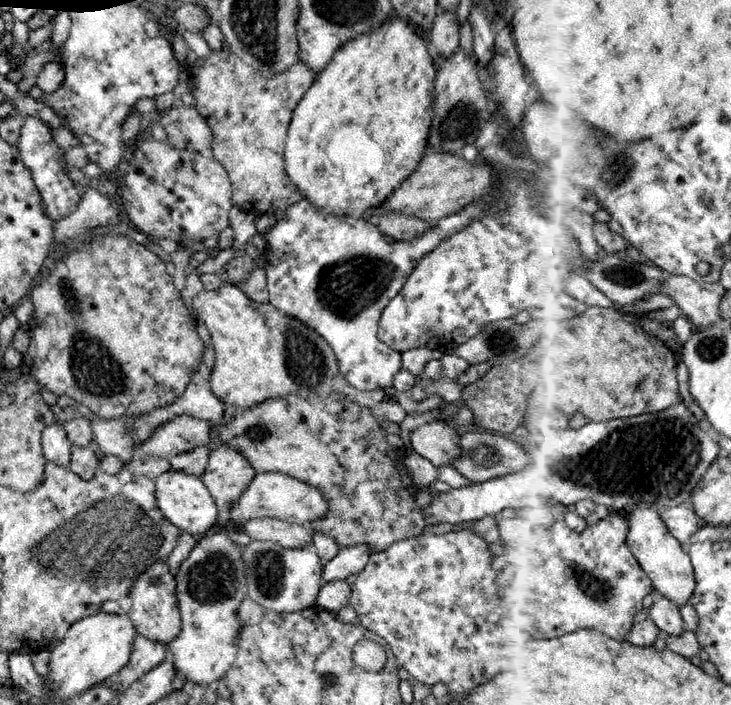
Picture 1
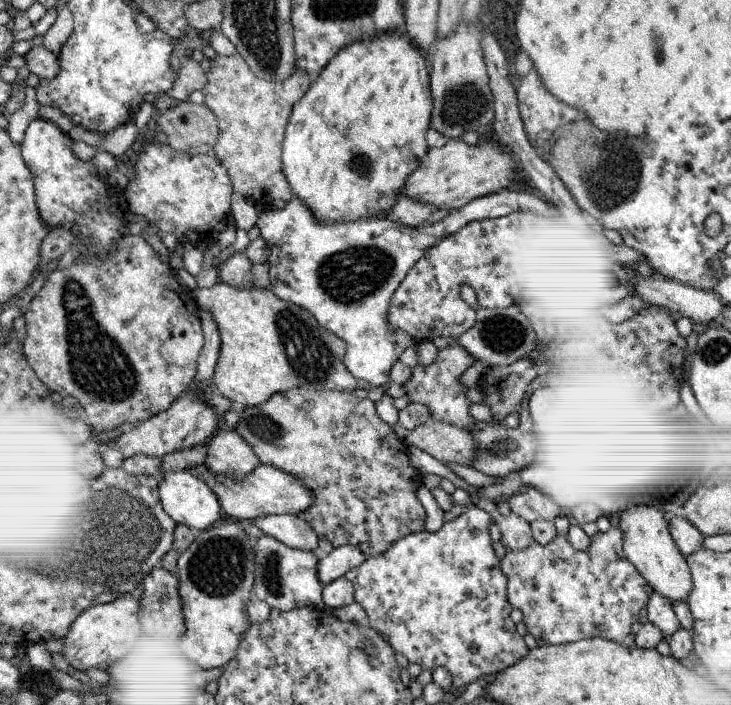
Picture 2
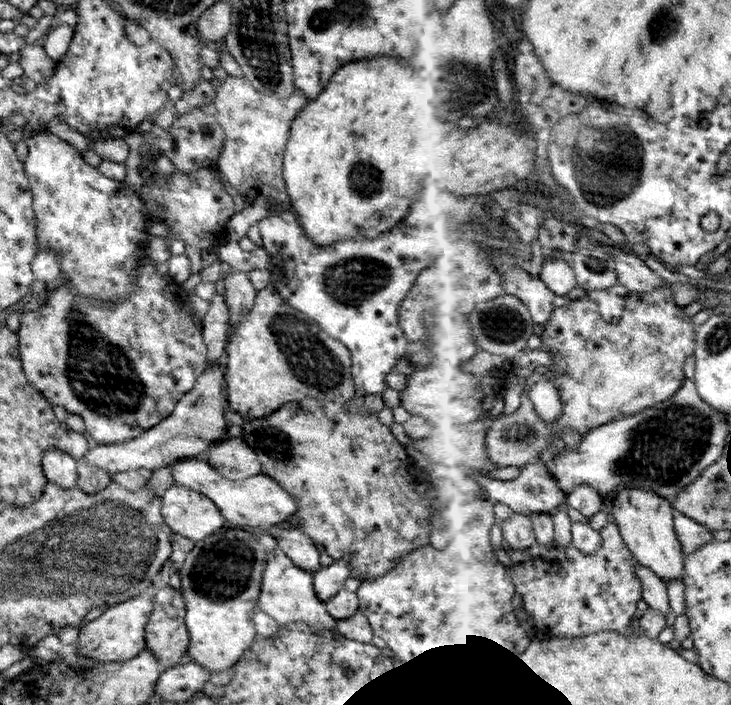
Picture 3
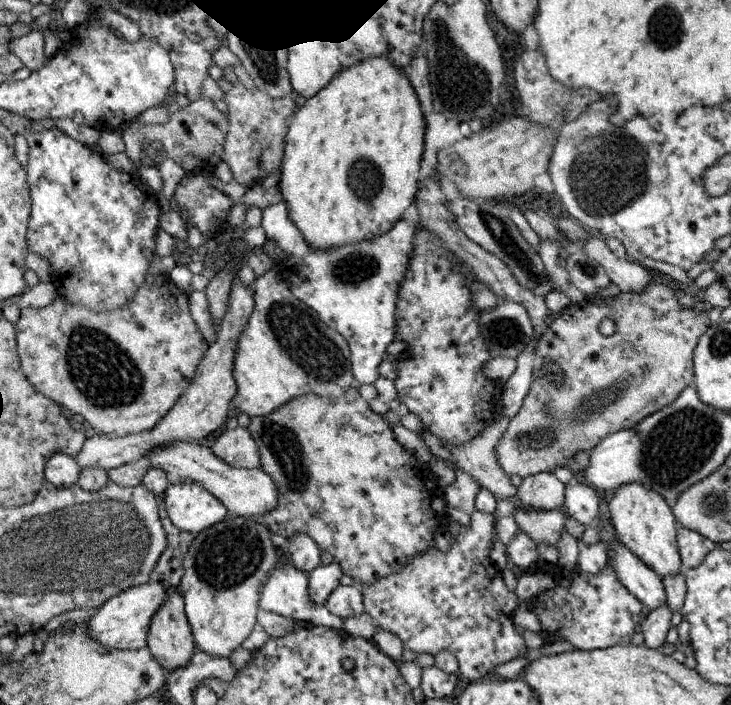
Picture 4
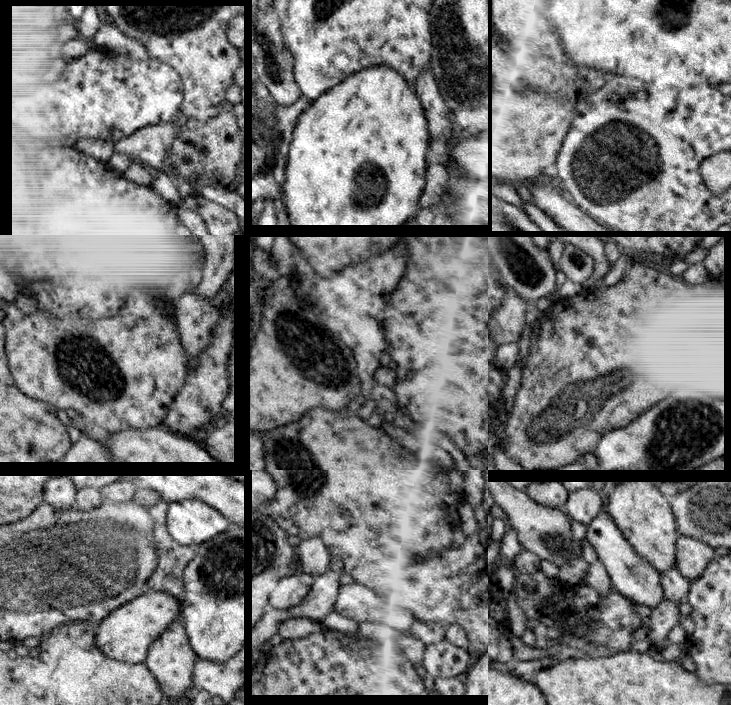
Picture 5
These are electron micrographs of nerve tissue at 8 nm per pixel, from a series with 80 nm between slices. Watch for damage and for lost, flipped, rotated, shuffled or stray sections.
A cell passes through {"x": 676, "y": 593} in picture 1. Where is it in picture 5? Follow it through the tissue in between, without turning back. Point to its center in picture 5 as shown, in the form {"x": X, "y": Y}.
{"x": 642, "y": 513}

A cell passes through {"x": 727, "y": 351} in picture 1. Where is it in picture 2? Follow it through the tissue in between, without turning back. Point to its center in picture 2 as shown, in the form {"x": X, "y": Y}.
{"x": 730, "y": 376}

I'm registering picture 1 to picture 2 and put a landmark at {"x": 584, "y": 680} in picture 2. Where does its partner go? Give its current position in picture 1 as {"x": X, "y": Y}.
{"x": 584, "y": 673}

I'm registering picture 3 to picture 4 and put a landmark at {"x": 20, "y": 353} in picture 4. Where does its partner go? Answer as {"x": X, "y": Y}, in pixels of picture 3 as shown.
{"x": 21, "y": 362}

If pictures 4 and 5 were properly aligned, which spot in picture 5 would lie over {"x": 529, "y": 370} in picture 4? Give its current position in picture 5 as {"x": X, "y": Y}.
{"x": 524, "y": 364}

